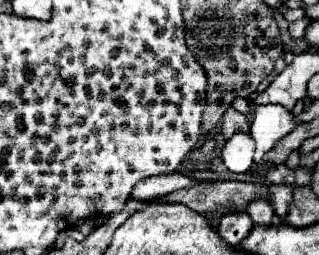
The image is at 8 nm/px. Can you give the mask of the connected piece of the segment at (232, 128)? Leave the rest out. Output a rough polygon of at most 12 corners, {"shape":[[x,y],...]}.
{"shape":[[229,106],[223,114],[221,132],[229,140],[235,132],[249,132],[243,114]]}

